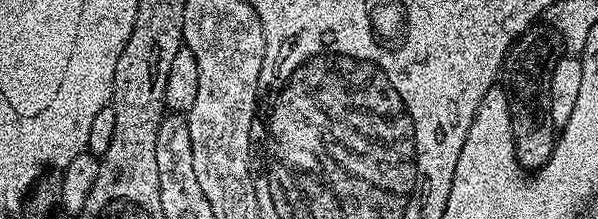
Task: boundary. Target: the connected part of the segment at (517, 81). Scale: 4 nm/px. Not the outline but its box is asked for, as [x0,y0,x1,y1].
[502,24,565,172]

